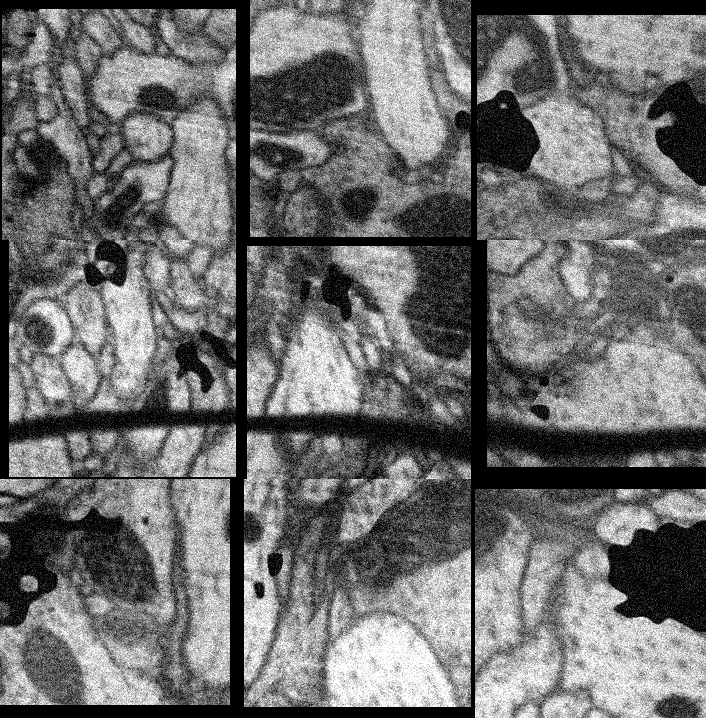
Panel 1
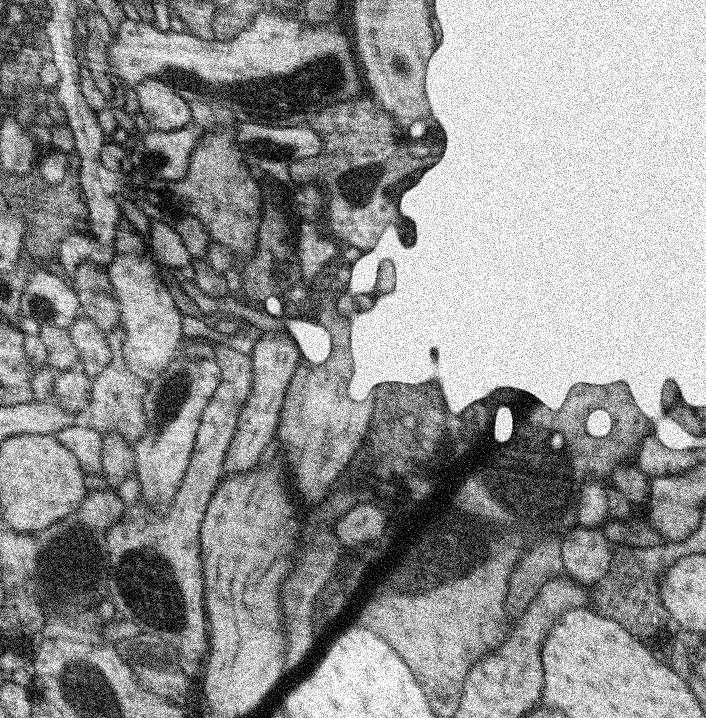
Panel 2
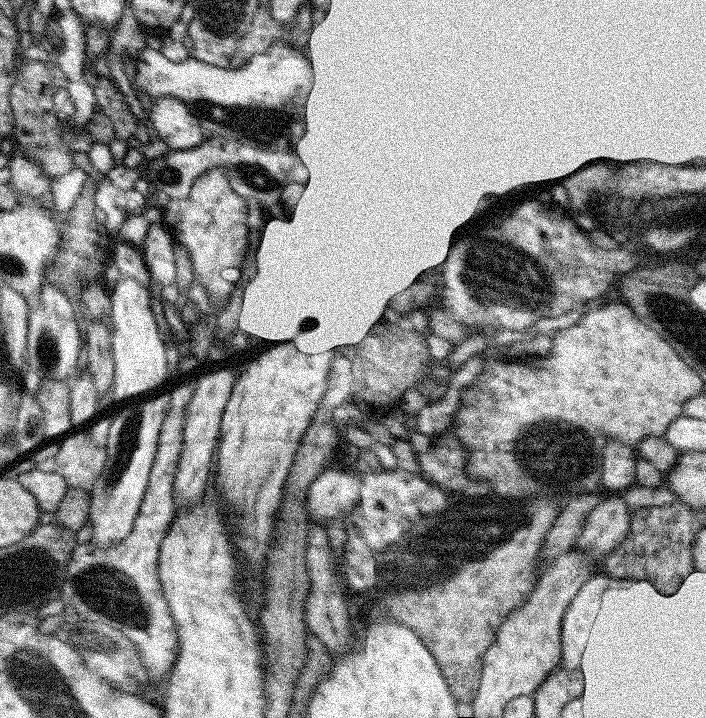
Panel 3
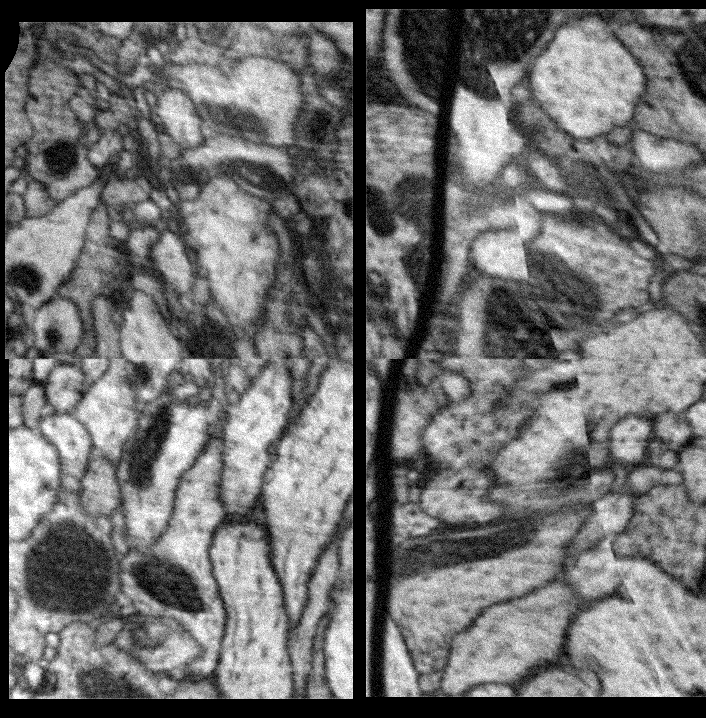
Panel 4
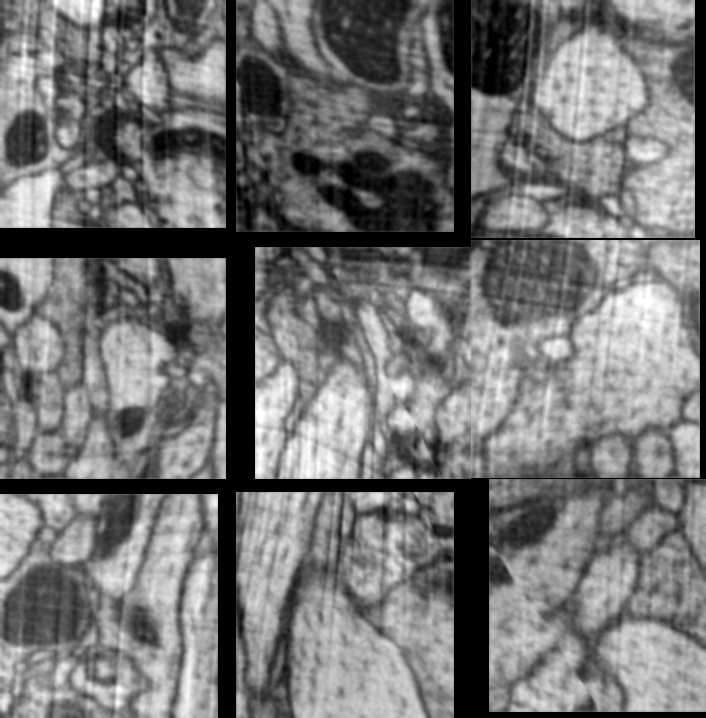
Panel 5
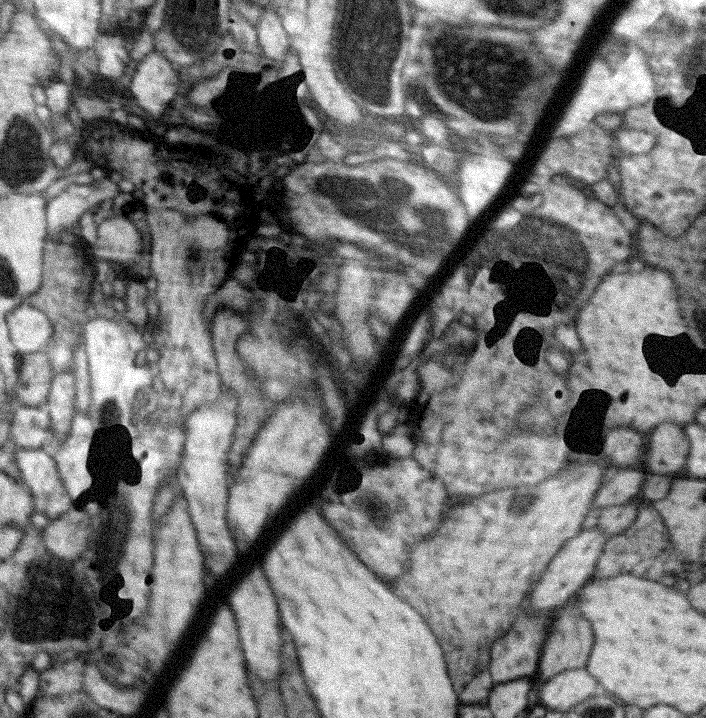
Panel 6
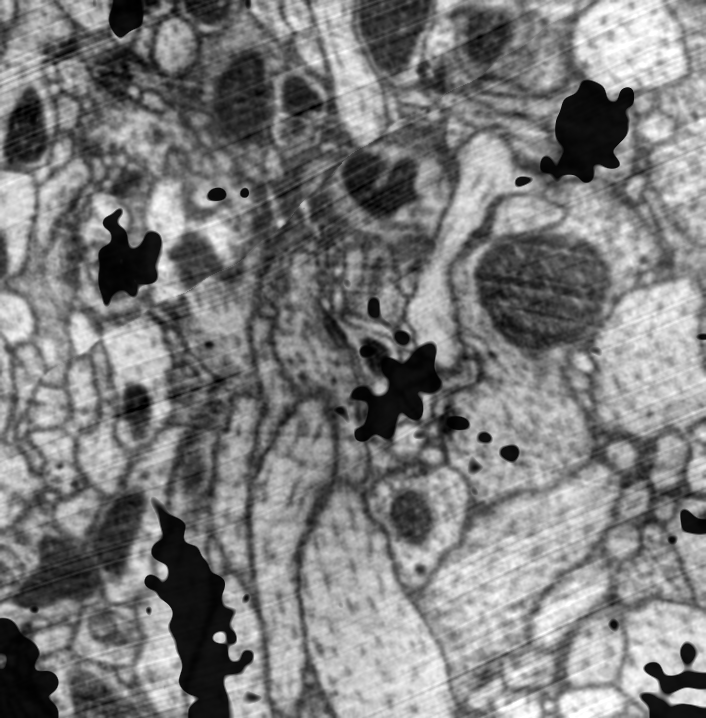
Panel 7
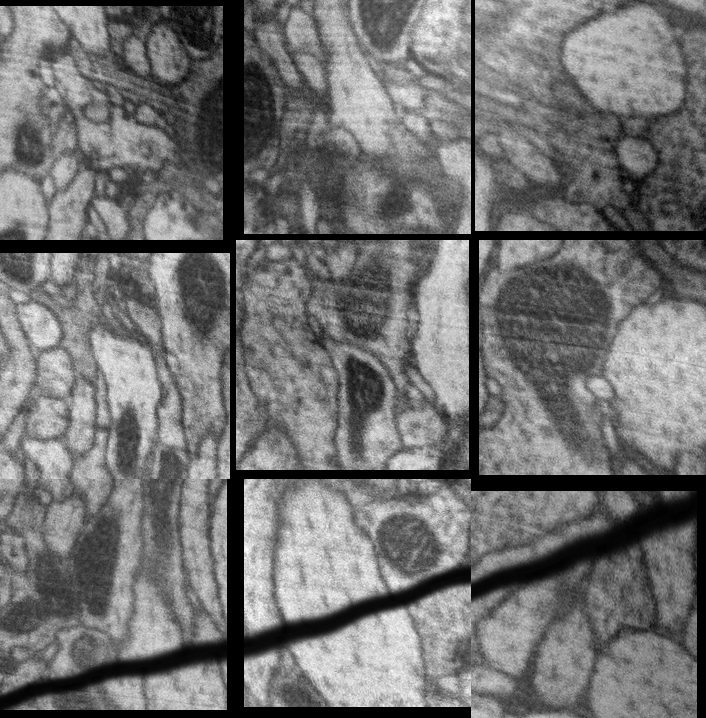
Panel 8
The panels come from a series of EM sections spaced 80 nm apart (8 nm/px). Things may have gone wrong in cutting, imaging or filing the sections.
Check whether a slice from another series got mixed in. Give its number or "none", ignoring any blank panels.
none

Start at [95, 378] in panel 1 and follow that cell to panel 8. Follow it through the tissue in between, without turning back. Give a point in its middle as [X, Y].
[80, 437]

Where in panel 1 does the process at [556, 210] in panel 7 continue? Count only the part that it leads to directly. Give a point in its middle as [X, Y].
[510, 242]

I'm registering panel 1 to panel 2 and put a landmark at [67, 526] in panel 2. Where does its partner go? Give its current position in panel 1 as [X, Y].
[34, 502]

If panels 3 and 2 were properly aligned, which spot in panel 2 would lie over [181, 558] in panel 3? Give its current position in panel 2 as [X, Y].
[217, 546]

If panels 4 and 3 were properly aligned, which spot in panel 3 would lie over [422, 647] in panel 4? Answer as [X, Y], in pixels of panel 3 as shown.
[459, 667]

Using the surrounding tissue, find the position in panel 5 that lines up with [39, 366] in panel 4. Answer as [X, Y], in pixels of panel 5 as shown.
[23, 434]

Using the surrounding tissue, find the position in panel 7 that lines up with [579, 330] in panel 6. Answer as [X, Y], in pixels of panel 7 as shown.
[584, 352]

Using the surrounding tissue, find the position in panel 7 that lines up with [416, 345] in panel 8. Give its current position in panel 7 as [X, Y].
[412, 317]

